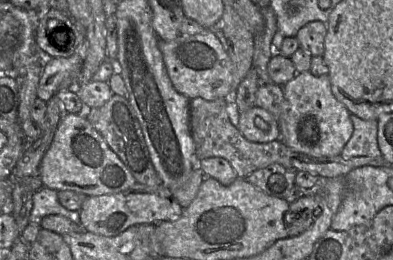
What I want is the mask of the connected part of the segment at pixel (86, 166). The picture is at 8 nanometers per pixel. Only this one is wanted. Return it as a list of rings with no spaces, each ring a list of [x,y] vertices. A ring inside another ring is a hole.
[[[66,113],[57,126],[53,141],[42,158],[40,175],[45,187],[56,191],[71,190],[86,196],[119,193],[137,183],[85,115],[71,113]]]

